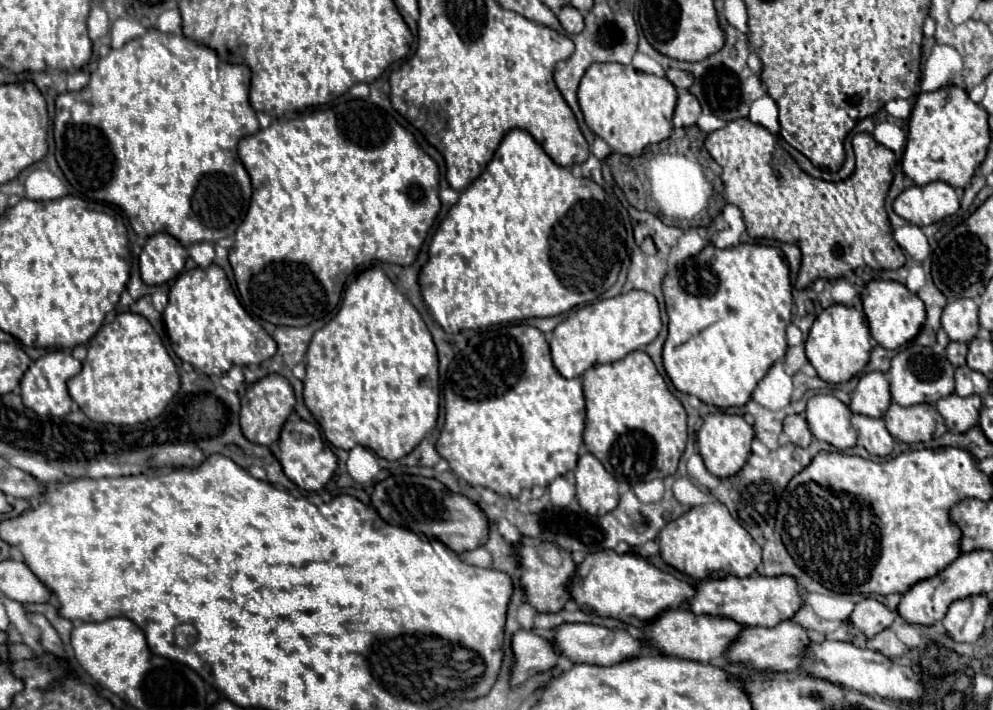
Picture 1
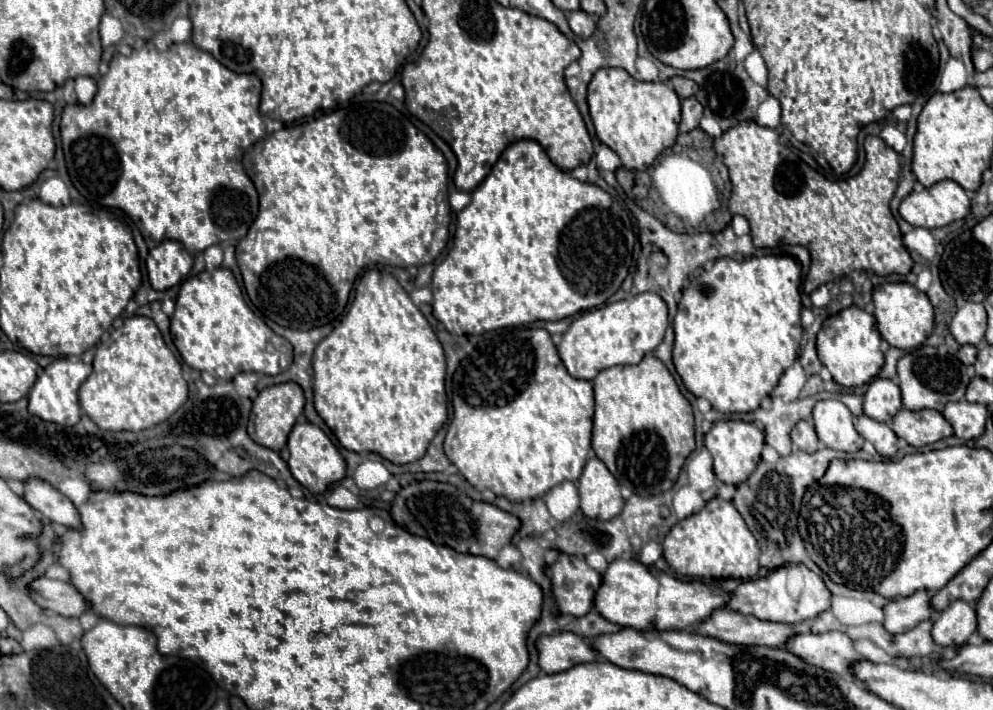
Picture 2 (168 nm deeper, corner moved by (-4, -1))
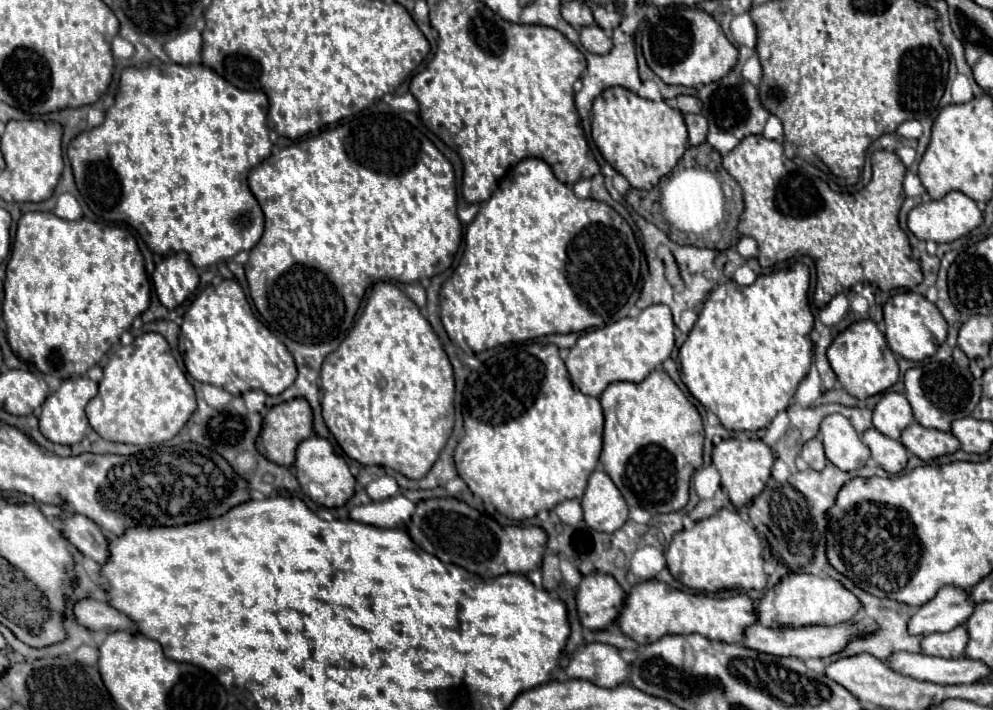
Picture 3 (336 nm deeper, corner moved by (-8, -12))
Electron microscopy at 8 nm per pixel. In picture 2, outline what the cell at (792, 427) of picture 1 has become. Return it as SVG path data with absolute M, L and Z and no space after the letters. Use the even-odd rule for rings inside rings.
M800 421L792 429L792 443L798 445L806 453L814 453L820 447L820 441L818 441L818 435L814 431L814 425L810 421Z

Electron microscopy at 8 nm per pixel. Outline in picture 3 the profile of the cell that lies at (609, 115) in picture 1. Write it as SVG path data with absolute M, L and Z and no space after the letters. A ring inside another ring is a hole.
M622 86L604 90L592 106L594 122L592 122L592 138L606 158L634 188L650 190L658 180L668 174L676 162L682 158L688 132L684 124L684 116L670 108L664 100L652 102L636 96Z

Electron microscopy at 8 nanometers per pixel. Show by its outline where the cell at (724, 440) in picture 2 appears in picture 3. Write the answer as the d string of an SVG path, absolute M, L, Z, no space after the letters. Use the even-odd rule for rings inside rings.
M728 438L728 440L722 440L718 446L714 446L712 464L718 468L722 476L722 490L730 496L730 502L738 508L752 502L752 498L756 498L764 490L774 464L774 454L762 440Z

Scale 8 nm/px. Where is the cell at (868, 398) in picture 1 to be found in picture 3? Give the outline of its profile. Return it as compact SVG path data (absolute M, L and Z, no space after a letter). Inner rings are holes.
M884 392L874 408L874 428L894 440L900 438L902 430L912 424L912 408L904 394L898 392Z

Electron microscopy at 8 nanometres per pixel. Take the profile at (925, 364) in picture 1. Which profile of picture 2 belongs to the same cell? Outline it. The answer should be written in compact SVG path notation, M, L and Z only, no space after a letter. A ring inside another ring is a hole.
M922 345L910 353L906 353L898 361L898 379L902 389L902 403L910 411L922 411L922 409L936 409L944 411L946 403L950 401L962 401L966 387L970 383L968 369L958 359L952 359L950 355L940 359L938 349L930 345Z

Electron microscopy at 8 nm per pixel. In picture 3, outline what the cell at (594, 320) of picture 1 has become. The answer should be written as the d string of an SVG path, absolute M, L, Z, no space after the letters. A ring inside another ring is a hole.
M664 304L644 308L636 318L622 318L604 328L584 332L570 348L566 368L572 384L582 394L600 396L612 382L642 382L656 366L660 366L674 348L674 322L672 312Z

